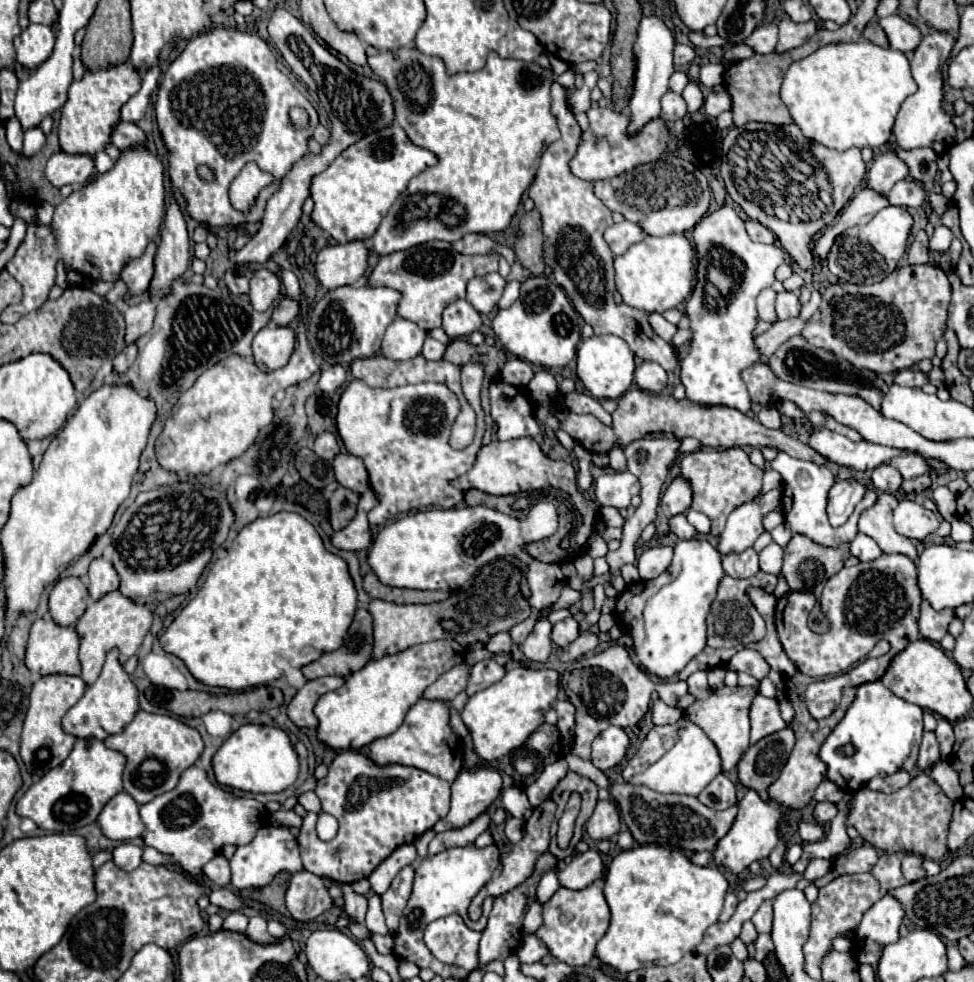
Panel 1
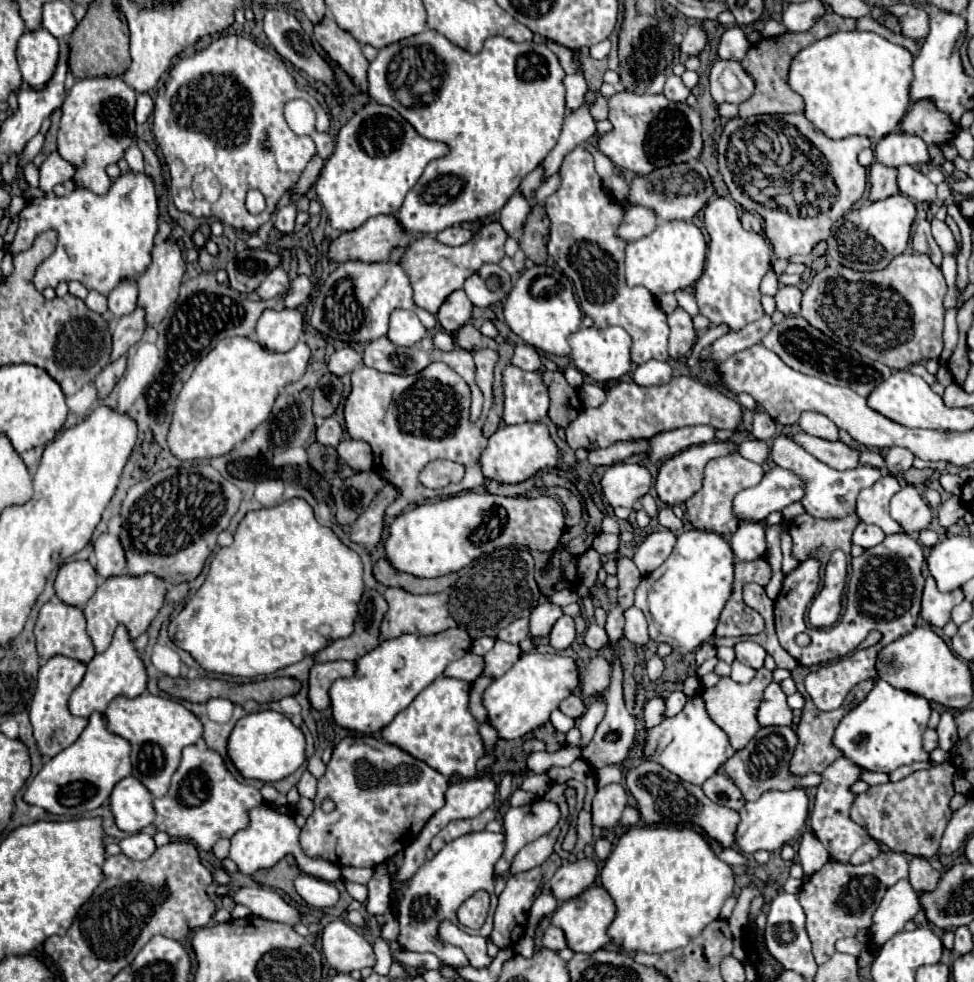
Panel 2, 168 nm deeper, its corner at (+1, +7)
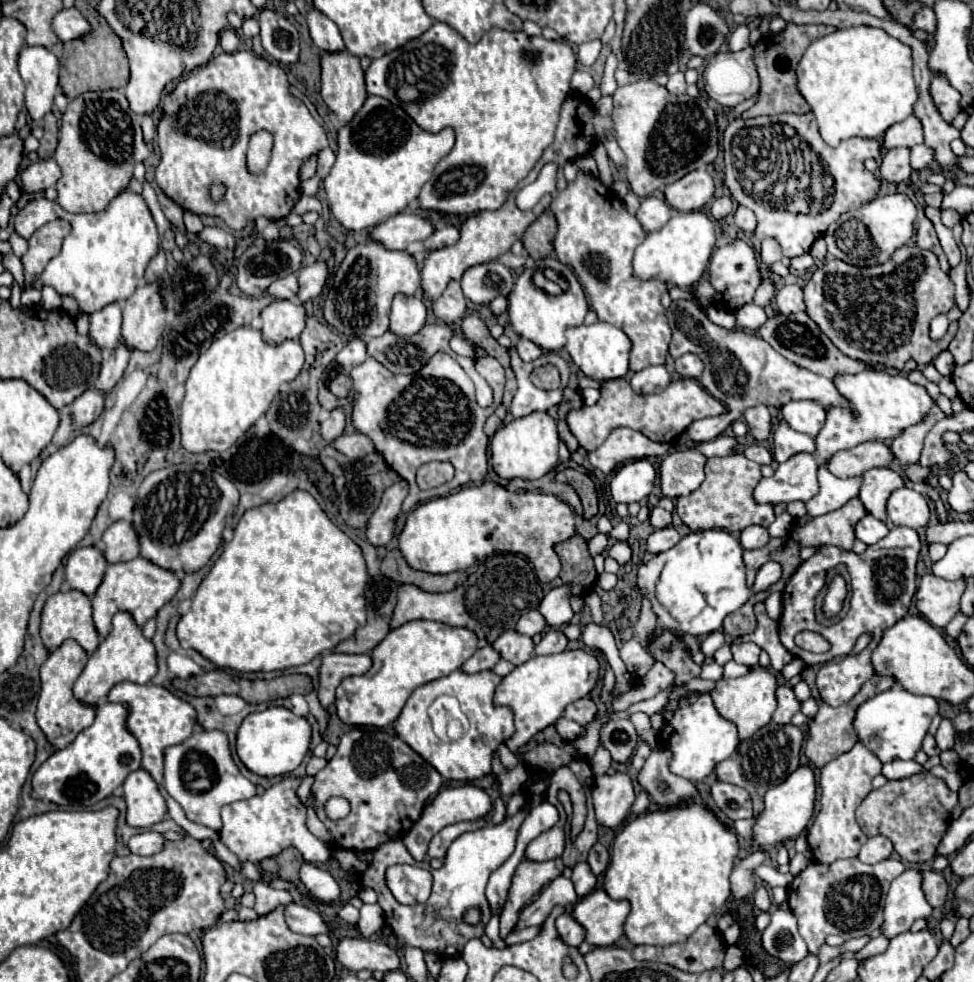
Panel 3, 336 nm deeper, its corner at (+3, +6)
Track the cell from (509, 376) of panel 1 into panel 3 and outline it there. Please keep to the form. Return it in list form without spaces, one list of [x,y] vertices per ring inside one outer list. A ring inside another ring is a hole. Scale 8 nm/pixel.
[[[524,338],[516,344],[516,350],[518,350],[518,354],[520,354],[520,358],[522,358],[524,362],[532,362],[532,360],[536,360],[536,358],[542,356],[542,350],[540,350],[534,342],[524,340]]]

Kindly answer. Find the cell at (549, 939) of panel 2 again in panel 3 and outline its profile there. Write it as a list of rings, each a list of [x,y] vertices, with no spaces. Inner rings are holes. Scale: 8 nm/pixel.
[[[562,914],[556,920],[556,930],[558,930],[560,940],[568,946],[578,946],[582,942],[582,926],[578,926],[578,922],[570,918],[570,914]]]

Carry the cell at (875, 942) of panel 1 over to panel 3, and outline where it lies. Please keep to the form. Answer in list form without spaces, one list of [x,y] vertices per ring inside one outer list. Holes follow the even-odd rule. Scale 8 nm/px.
[[[906,870],[890,884],[884,904],[884,922],[880,928],[886,938],[908,932],[914,920],[930,916],[932,906],[926,902],[920,882],[922,876],[918,870]]]

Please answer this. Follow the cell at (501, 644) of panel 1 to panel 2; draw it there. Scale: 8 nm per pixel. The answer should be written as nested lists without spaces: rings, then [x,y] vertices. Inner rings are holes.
[[[516,619],[512,625],[504,627],[498,633],[498,639],[508,641],[508,643],[520,643],[524,639],[530,637],[530,627],[528,627],[528,619]]]

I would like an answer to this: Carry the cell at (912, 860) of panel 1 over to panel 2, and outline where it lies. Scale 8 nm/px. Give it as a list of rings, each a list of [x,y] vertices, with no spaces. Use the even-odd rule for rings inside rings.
[[[912,857],[910,861],[910,883],[918,893],[928,893],[936,889],[940,881],[940,871],[932,869],[928,859],[922,857]]]

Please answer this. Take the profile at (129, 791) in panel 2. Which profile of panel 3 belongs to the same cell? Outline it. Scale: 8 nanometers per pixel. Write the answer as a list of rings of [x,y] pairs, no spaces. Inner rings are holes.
[[[134,770],[122,784],[126,800],[126,822],[134,828],[150,828],[166,814],[166,802],[146,770]]]

